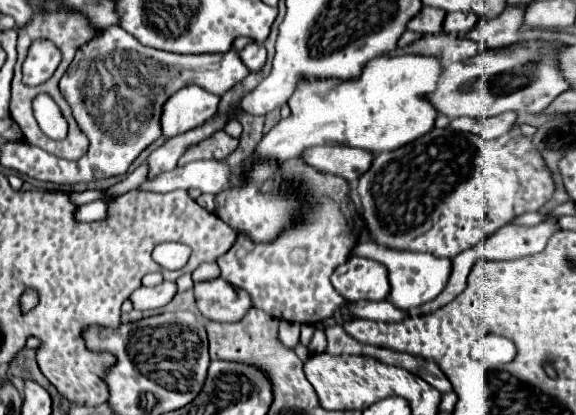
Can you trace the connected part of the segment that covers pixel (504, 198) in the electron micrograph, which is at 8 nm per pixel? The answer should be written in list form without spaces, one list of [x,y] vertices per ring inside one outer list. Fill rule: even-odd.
[[[434,128],[398,150],[378,154],[358,184],[362,218],[366,218],[366,232],[374,244],[394,250],[430,252],[436,258],[454,258],[524,212],[536,212],[552,192],[550,170],[538,150],[532,148],[530,138],[522,136],[520,130],[510,130],[496,140],[482,140],[474,134]]]

